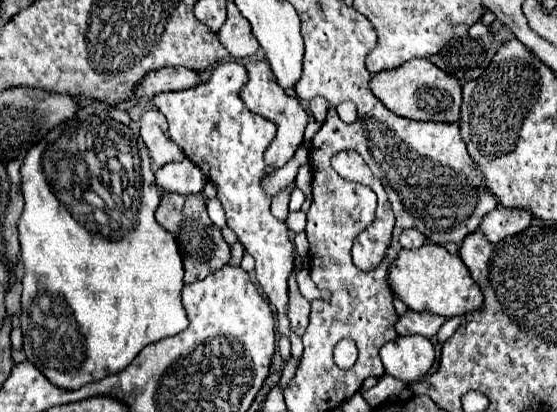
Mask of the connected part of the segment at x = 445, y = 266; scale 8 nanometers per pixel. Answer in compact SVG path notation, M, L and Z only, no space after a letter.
M425 242L417 250L401 250L389 266L387 278L393 296L403 300L413 312L433 312L437 316L453 318L477 310L483 300L481 290L463 260L433 242Z

